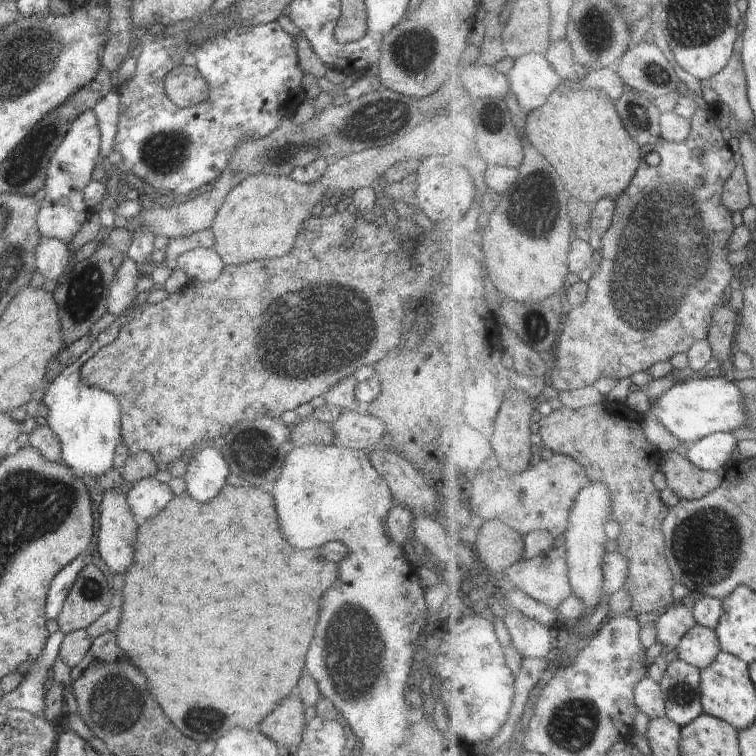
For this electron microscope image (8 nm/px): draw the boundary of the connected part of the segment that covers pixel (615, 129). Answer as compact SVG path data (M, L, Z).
M562 86L540 110L530 114L528 136L546 158L552 158L552 154L560 156L562 162L552 164L562 172L566 188L578 196L579 203L586 200L594 202L594 206L606 196L622 196L630 188L645 158L640 144L624 126L614 100L601 88L576 90Z

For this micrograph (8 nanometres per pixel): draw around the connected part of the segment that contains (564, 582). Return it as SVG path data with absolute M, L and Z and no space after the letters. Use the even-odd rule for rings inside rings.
M550 548L549 551L530 560L523 560L508 571L506 578L505 585L522 590L536 601L546 604L554 612L557 612L570 596L575 596L573 585L570 584L568 554L562 548Z

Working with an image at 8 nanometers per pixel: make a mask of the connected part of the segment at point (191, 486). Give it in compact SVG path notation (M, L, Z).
M211 443L203 446L198 454L188 462L183 476L187 494L198 502L208 502L224 488L230 475L228 464L224 462L221 450Z

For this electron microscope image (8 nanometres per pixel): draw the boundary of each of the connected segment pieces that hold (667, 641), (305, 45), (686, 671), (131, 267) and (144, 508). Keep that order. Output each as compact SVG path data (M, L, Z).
M681 601L673 608L670 608L664 614L657 616L658 618L658 640L660 644L672 646L678 649L682 640L685 640L692 628L696 628L699 623L696 621L694 606L690 606Z
M282 15L277 22L294 40L298 67L303 75L312 74L317 79L324 78L327 75L325 65L313 54L306 36L303 36L303 33L298 31L298 28L292 24L292 20L288 16Z
M679 658L668 665L660 683L667 702L667 715L682 727L688 727L706 713L701 668Z
M129 258L118 268L111 283L106 304L107 312L118 317L126 314L134 306L136 295L136 282L140 277L137 266Z
M150 477L134 483L126 494L126 504L130 506L134 518L138 522L144 522L160 513L172 498L173 494L167 484Z

